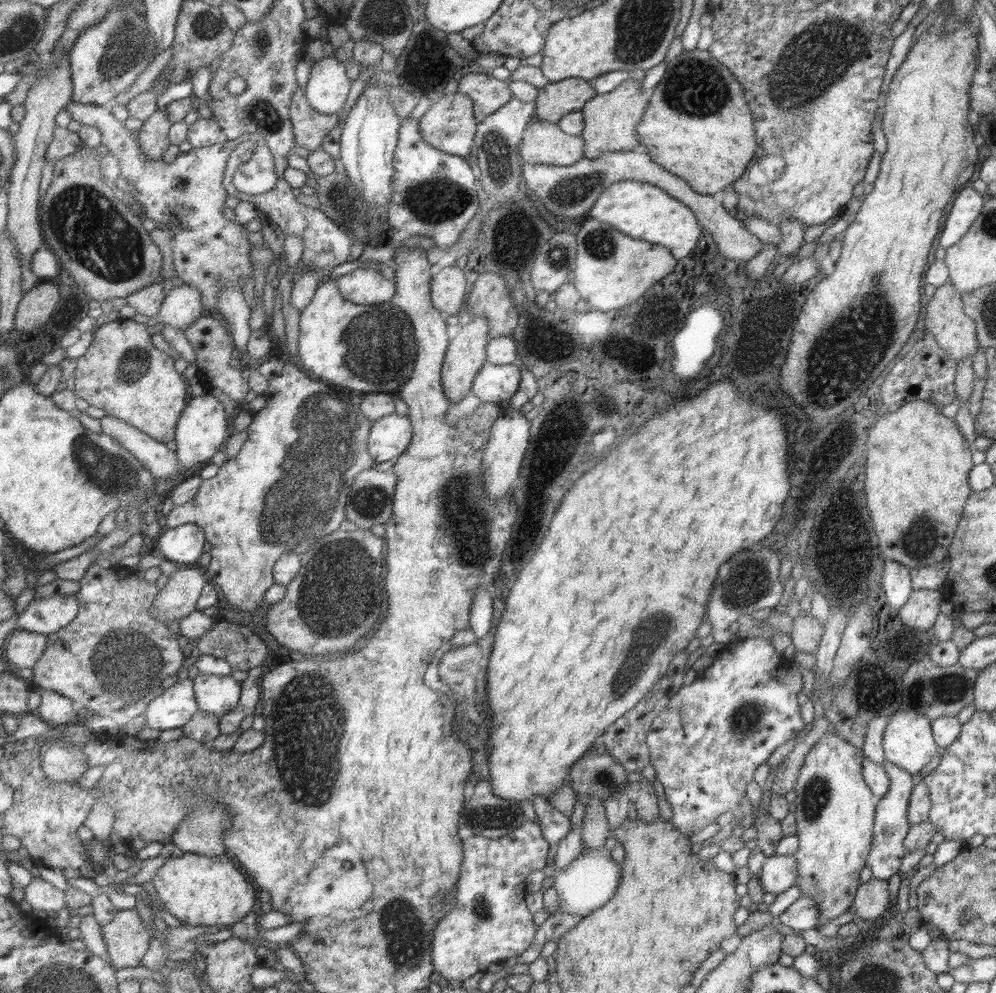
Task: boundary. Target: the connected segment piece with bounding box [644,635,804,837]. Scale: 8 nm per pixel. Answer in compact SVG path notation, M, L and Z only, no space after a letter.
M750 635L737 640L735 648L732 652L725 653L725 648L721 649L712 660L709 667L700 670L699 674L688 686L682 686L679 690L674 692L674 695L669 699L666 706L653 717L650 724L650 729L645 737L646 745L650 754L651 766L655 770L655 778L663 785L665 791L665 798L669 807L671 807L671 825L675 827L681 835L690 837L693 833L698 833L713 820L725 815L725 812L733 814L739 813L739 803L741 798L745 796L745 787L747 783L752 780L753 774L759 764L766 763L767 759L771 756L771 752L786 740L794 738L801 730L803 721L799 715L799 705L797 705L797 692L802 688L801 673L795 672L791 667L792 661L782 657L774 651L770 644L770 640L757 636Z

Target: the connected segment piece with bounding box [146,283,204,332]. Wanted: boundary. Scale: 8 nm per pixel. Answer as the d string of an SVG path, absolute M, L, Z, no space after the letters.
M182 283L167 292L157 315L149 317L146 325L153 327L161 323L164 327L175 328L183 332L189 324L193 324L197 318L202 316L203 310L199 292L193 290L191 285Z

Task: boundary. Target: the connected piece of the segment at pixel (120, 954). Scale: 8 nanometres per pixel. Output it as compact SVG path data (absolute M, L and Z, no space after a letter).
M133 909L120 911L102 927L115 968L134 967L142 960L150 944L150 936L147 936L143 925Z

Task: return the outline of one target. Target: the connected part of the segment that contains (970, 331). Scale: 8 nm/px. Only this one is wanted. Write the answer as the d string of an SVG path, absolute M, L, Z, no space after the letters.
M951 282L938 286L927 306L925 306L925 331L935 337L936 343L951 360L959 364L963 358L973 358L977 352L975 324L964 314L961 293L953 288Z

